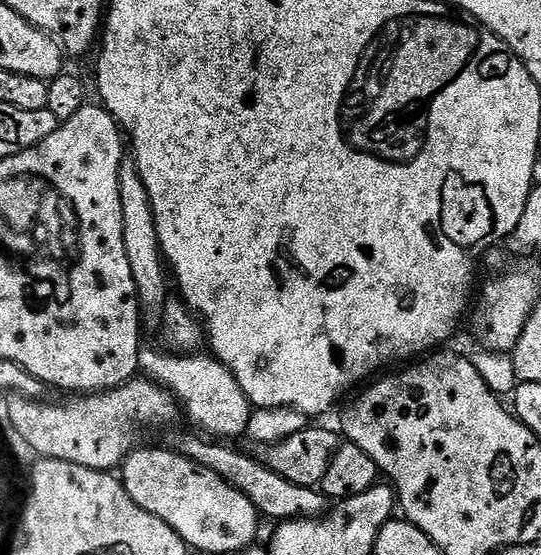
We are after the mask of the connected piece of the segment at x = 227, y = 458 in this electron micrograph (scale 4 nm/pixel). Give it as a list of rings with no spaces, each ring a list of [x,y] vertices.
[[[201,434],[198,435],[183,437],[181,455],[188,457],[196,465],[204,465],[204,469],[212,469],[221,479],[228,481],[228,485],[244,493],[244,497],[248,497],[258,510],[259,516],[266,518],[267,515],[268,518],[274,519],[273,521],[312,519],[321,516],[327,510],[328,500],[318,487],[296,485],[296,481],[284,481],[280,473],[272,473],[272,469],[258,462],[251,454],[244,455],[230,447],[232,445],[222,441],[211,441]]]

